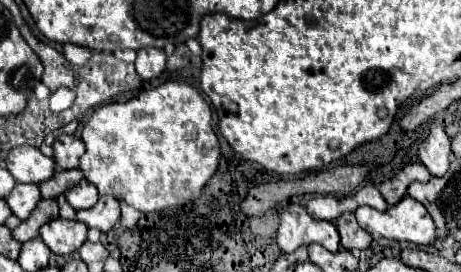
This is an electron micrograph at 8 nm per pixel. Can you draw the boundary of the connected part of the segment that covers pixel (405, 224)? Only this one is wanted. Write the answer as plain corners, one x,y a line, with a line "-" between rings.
404,196
396,206
388,206
386,212
362,206
356,210
356,220
366,232
398,242
432,246
438,240
432,216
428,216
428,210
410,196

